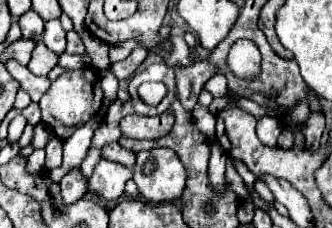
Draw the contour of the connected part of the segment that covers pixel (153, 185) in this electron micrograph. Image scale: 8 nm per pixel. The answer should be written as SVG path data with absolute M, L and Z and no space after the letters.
M150 149L136 153L134 183L150 203L174 201L186 185L186 169L172 149Z

